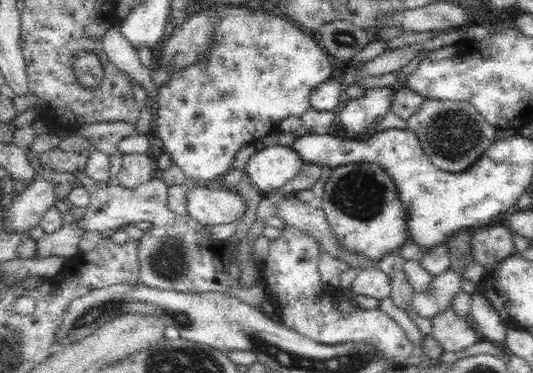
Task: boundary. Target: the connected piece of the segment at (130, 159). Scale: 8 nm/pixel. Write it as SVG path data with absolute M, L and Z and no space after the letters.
M147 153L124 155L117 183L125 189L135 189L149 183L154 176L152 165L153 160L148 157Z

